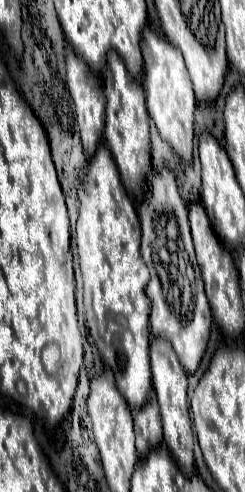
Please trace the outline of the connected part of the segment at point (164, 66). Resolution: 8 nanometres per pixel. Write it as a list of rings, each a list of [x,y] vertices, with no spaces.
[[[145,28],[143,32],[143,56],[145,56],[145,76],[143,76],[143,88],[147,94],[147,110],[153,118],[161,138],[169,142],[169,146],[177,152],[177,156],[183,162],[191,162],[191,150],[193,150],[193,114],[195,114],[195,94],[191,88],[191,80],[183,62],[181,52],[171,46],[165,38],[155,34],[151,28]]]

